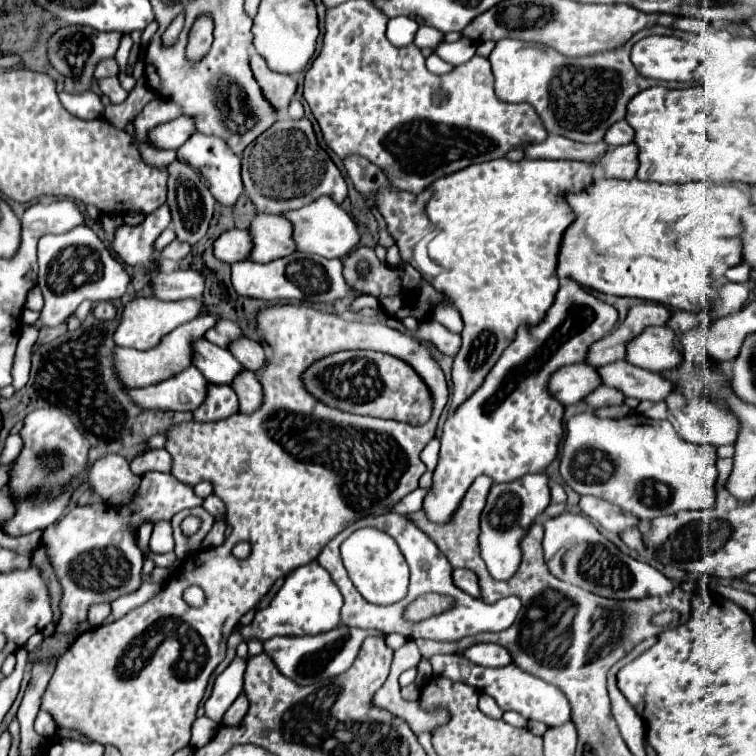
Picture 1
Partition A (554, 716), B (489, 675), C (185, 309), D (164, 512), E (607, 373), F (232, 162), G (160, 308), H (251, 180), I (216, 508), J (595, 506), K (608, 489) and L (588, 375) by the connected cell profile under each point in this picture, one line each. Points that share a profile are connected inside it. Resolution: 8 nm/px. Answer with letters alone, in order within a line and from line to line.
A B
C G
D
E
F
H
I
J
K
L

